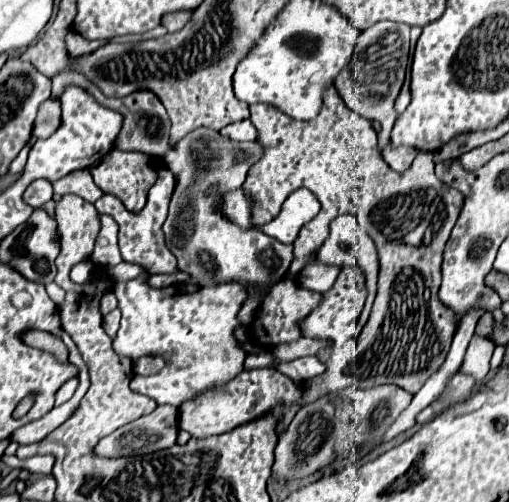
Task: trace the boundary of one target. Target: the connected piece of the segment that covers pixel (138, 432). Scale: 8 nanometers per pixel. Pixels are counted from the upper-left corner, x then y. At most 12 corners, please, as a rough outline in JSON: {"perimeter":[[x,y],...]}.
{"perimeter":[[167,405],[119,427],[97,457],[147,455],[177,441]]}

